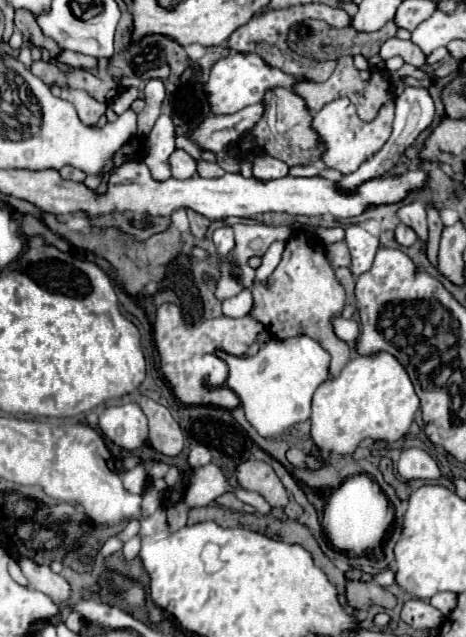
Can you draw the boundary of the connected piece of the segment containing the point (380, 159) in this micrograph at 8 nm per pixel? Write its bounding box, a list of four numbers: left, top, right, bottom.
[337,87,435,191]

